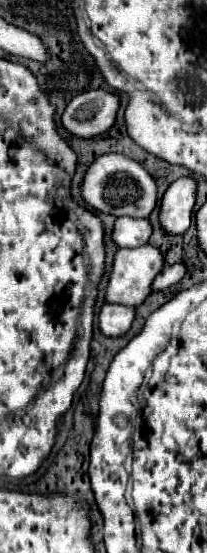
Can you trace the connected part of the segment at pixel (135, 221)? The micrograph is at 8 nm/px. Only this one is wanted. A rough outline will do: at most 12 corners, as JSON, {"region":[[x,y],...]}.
{"region":[[119,217],[113,241],[141,247],[153,233],[151,221]]}

